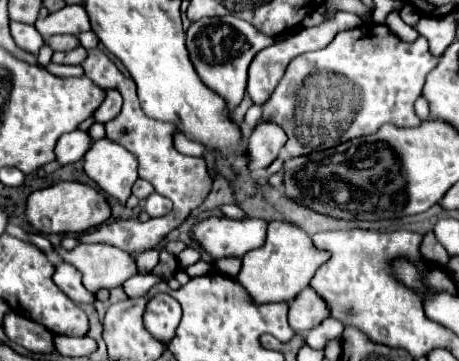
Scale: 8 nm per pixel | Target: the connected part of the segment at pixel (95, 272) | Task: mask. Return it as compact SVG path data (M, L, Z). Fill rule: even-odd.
M78 244L74 250L64 250L62 246L52 246L52 250L64 260L76 266L82 272L82 284L88 292L96 294L98 290L106 288L112 290L116 286L122 286L124 280L128 280L132 274L136 274L136 262L130 254L124 250L110 246L110 244Z

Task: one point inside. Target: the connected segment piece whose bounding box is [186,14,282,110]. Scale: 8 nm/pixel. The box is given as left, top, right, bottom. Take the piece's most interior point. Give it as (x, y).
(221, 48)

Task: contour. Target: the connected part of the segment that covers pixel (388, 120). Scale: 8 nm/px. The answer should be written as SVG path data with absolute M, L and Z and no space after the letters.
M368 22L336 34L322 50L296 56L262 106L262 120L272 120L286 130L288 142L284 152L290 158L326 150L356 136L374 134L382 124L412 128L420 124L414 102L436 64L438 58L430 54L426 38L408 44L384 24Z

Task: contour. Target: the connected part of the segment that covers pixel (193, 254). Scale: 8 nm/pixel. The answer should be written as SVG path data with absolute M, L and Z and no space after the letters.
M187 247L184 249L180 256L178 256L178 263L180 266L189 266L201 259L201 252L194 247Z

